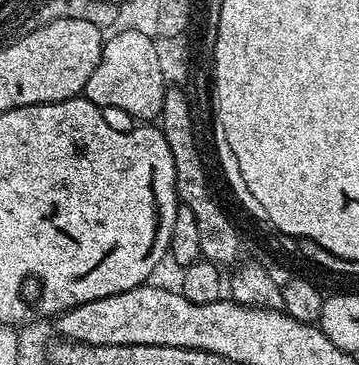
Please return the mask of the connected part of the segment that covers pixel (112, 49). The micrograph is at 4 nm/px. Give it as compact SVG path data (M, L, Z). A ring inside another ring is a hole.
M127 30L123 36L117 37L117 40L108 37L103 46L103 54L99 58L99 66L95 66L95 74L91 74L91 78L87 82L84 90L84 97L97 105L102 110L110 110L109 108L118 108L121 112L126 112L129 116L134 116L137 122L153 122L161 115L161 107L163 106L163 98L165 97L165 89L167 81L163 74L159 73L157 65L157 56L154 55L153 48L145 40L147 34L142 30Z

